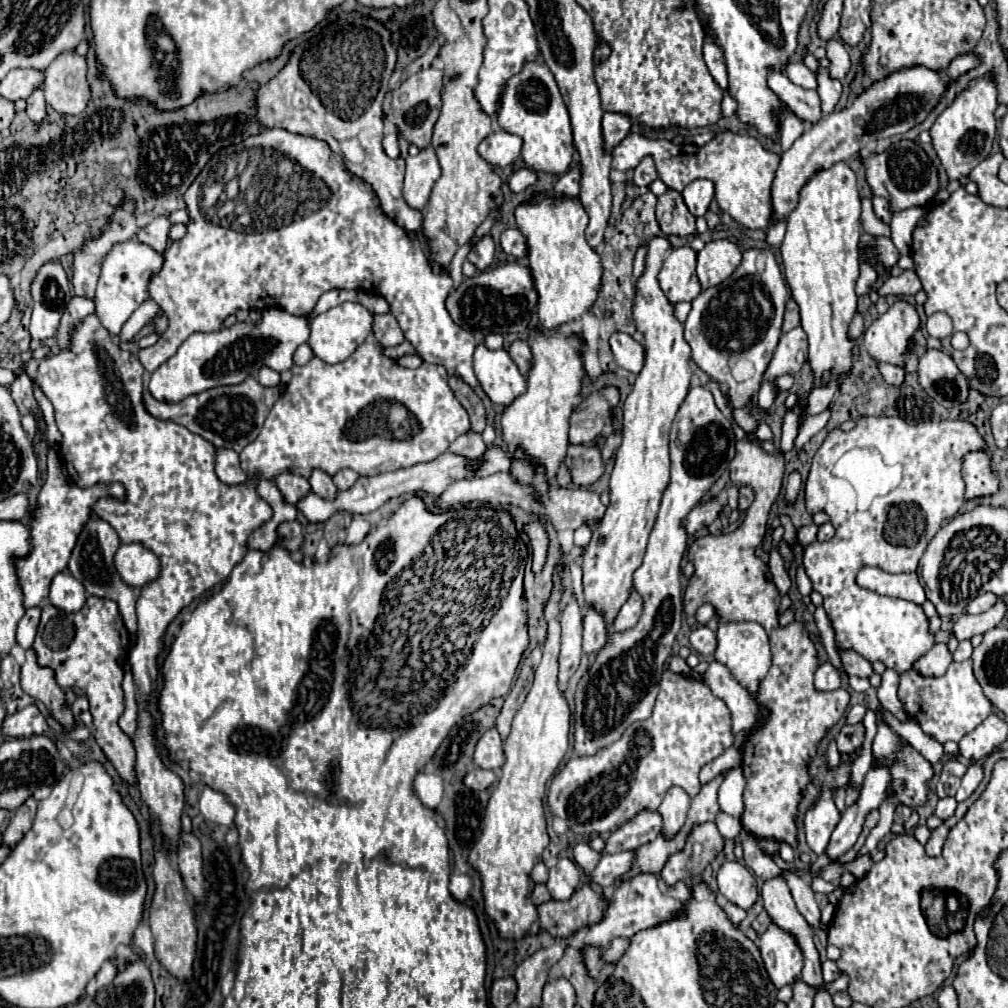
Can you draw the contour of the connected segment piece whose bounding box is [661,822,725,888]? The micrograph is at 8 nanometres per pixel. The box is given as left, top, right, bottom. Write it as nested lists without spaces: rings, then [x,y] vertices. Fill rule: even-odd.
[[[715,822],[695,824],[687,836],[685,848],[671,854],[661,870],[661,878],[667,888],[673,888],[677,882],[699,878],[711,860],[723,852],[723,844],[723,836]]]

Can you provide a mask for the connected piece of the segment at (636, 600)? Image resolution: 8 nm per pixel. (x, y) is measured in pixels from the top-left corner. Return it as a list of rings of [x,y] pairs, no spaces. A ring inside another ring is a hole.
[[[631,592],[629,600],[621,606],[615,622],[613,622],[613,630],[615,632],[625,632],[629,628],[633,628],[643,612],[643,598],[639,596],[639,592]]]

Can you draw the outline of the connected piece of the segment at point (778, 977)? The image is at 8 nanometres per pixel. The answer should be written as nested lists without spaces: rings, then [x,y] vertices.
[[[771,924],[767,932],[759,936],[757,946],[761,950],[765,970],[775,988],[793,986],[801,978],[803,956],[797,948],[797,942],[787,932]]]

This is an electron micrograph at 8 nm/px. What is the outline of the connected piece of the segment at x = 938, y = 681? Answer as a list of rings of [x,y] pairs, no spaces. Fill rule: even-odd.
[[[971,660],[953,662],[945,676],[925,678],[915,670],[901,674],[899,698],[913,720],[919,722],[923,732],[931,734],[941,744],[947,740],[959,742],[967,732],[979,726],[991,714],[991,702],[985,698],[979,682],[973,676]]]

